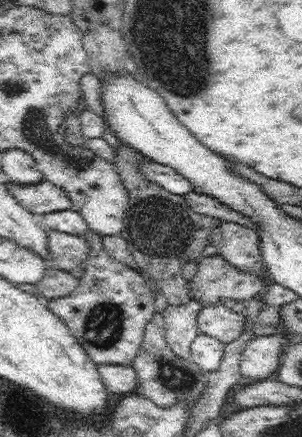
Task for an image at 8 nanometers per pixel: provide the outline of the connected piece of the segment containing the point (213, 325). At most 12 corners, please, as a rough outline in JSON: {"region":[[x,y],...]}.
{"region":[[222,303],[200,309],[199,332],[228,344],[246,316]]}

